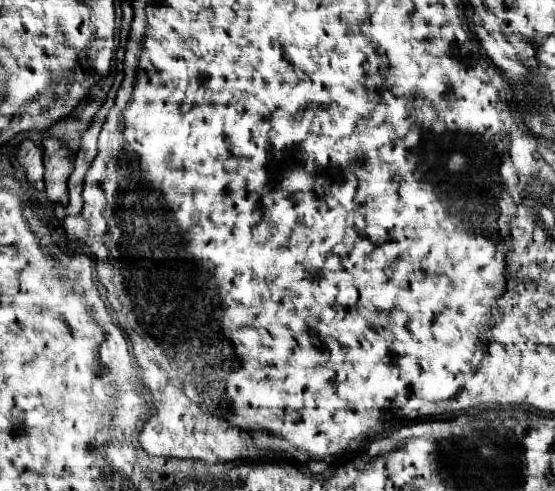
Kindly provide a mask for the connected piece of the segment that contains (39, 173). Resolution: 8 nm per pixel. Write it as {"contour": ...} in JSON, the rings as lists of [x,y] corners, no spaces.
{"contour":[[[26,139],[18,151],[18,161],[26,169],[28,181],[36,189],[44,189],[44,149]]]}

